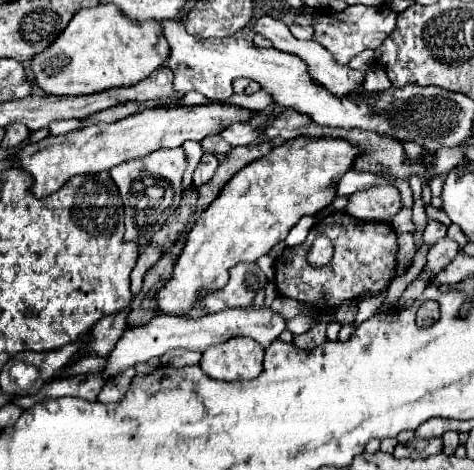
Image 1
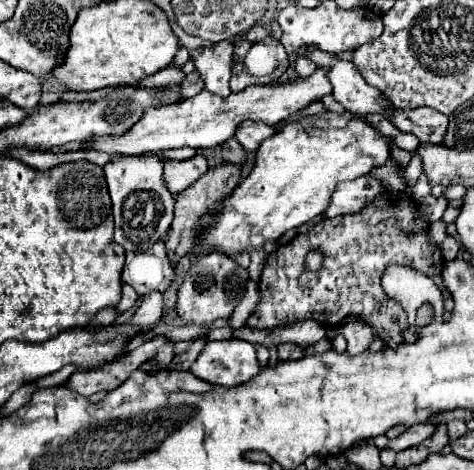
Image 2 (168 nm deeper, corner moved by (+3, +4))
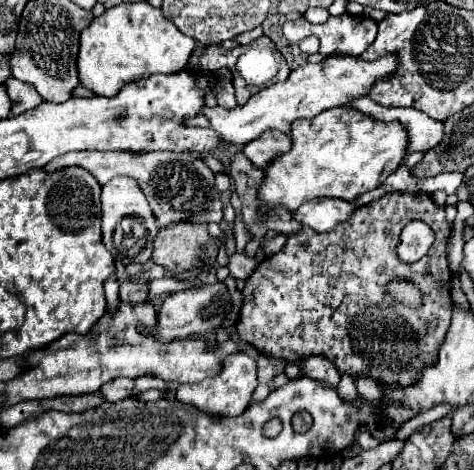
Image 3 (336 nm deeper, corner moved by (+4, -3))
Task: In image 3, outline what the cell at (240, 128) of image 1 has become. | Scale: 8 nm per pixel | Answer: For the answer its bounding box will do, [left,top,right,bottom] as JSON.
[243,131,291,169]

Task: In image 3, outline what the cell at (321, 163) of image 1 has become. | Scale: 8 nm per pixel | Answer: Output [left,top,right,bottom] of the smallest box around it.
[257,107,407,219]

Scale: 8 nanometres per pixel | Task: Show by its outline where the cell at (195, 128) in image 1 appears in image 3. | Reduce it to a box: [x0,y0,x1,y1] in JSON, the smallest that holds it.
[185,57,395,145]

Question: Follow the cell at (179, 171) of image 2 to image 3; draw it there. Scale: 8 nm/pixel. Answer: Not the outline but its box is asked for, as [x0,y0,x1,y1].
[43,151,223,229]

